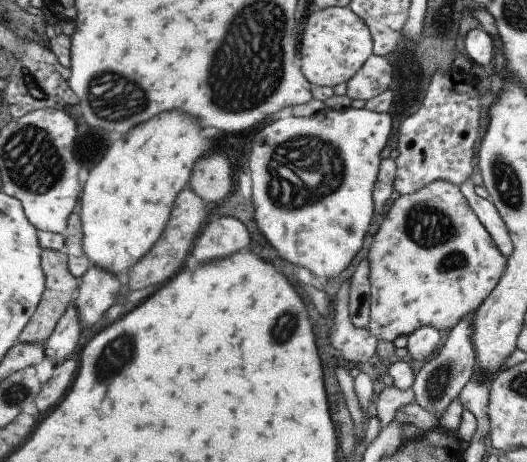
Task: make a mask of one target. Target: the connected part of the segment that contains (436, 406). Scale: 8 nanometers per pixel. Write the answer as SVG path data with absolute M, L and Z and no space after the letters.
M473 310L472 314L467 314L453 330L445 334L445 342L443 348L437 352L421 367L416 375L415 385L412 387L415 390L416 404L421 404L428 412L435 412L439 418L437 427L445 429L440 420L443 414L447 412L449 406L460 398L461 392L472 381L473 374L476 370L477 354L476 344L473 343L473 334L475 334L476 326L474 320L476 311Z

